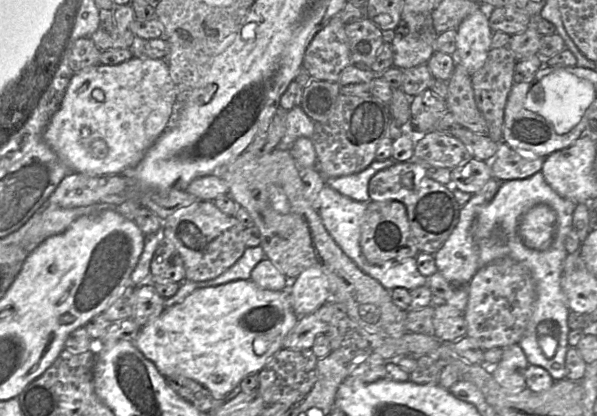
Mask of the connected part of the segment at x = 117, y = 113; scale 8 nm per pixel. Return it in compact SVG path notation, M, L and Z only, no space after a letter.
M134 56L118 65L103 65L76 72L44 139L73 172L119 175L135 167L166 130L176 87L165 59Z

